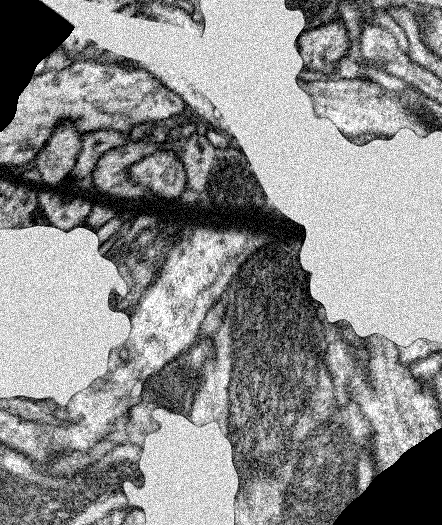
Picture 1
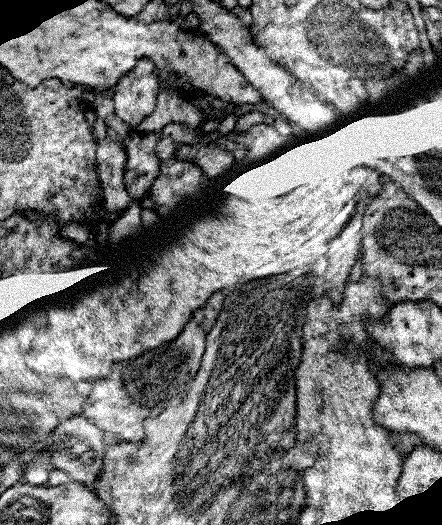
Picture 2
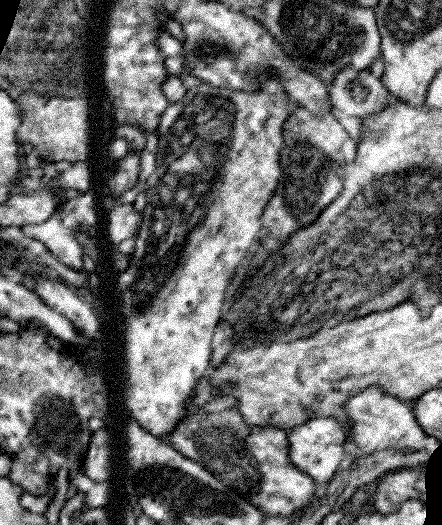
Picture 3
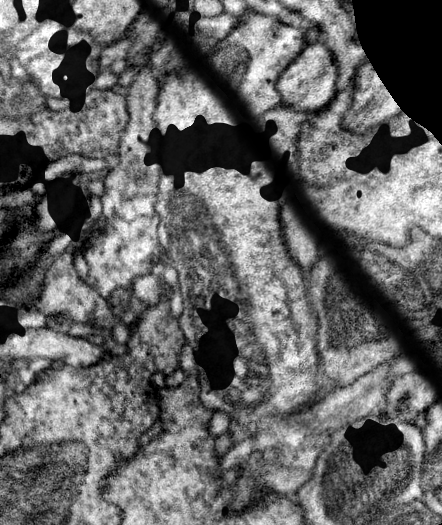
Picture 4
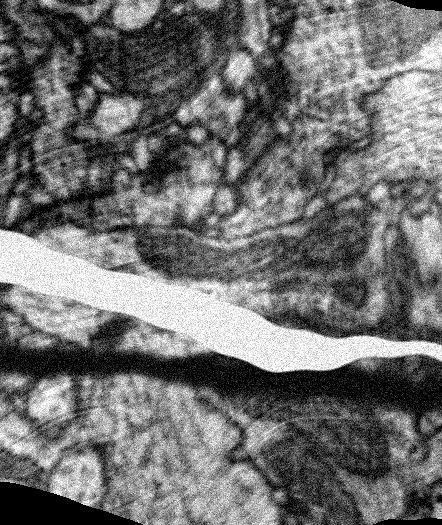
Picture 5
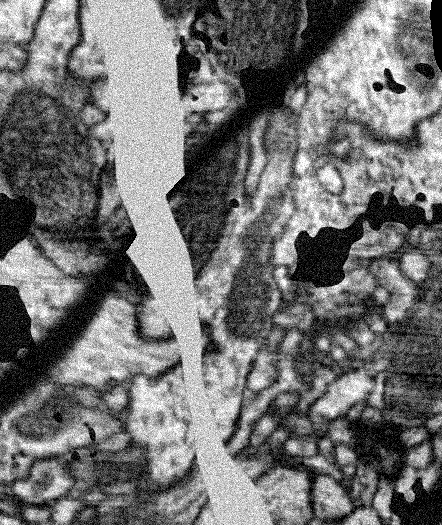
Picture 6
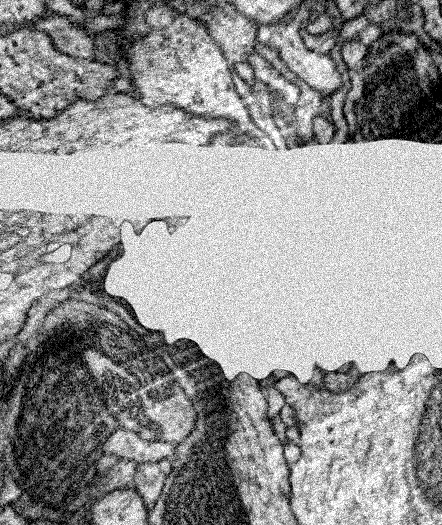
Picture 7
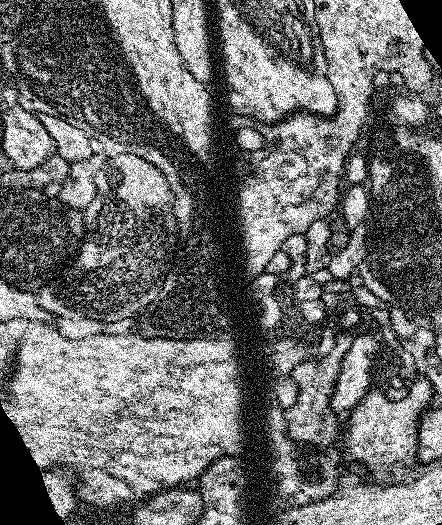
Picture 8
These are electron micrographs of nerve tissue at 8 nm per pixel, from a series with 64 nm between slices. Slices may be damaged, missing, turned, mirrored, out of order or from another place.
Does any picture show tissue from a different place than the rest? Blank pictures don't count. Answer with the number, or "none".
none

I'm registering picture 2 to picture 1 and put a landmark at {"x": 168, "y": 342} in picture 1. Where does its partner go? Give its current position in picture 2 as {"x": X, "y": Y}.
{"x": 149, "y": 328}

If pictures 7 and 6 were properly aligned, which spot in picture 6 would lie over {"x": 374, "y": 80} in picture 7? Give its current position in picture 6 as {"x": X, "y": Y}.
{"x": 394, "y": 390}

